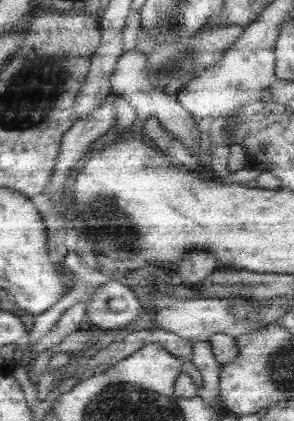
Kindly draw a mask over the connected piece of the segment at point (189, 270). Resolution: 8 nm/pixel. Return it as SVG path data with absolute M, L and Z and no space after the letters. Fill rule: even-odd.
M194 250L194 254L190 252L190 258L182 258L182 262L176 268L176 276L182 286L194 288L200 286L200 282L208 278L208 272L212 274L214 268L216 262L212 254L206 254L204 250Z

